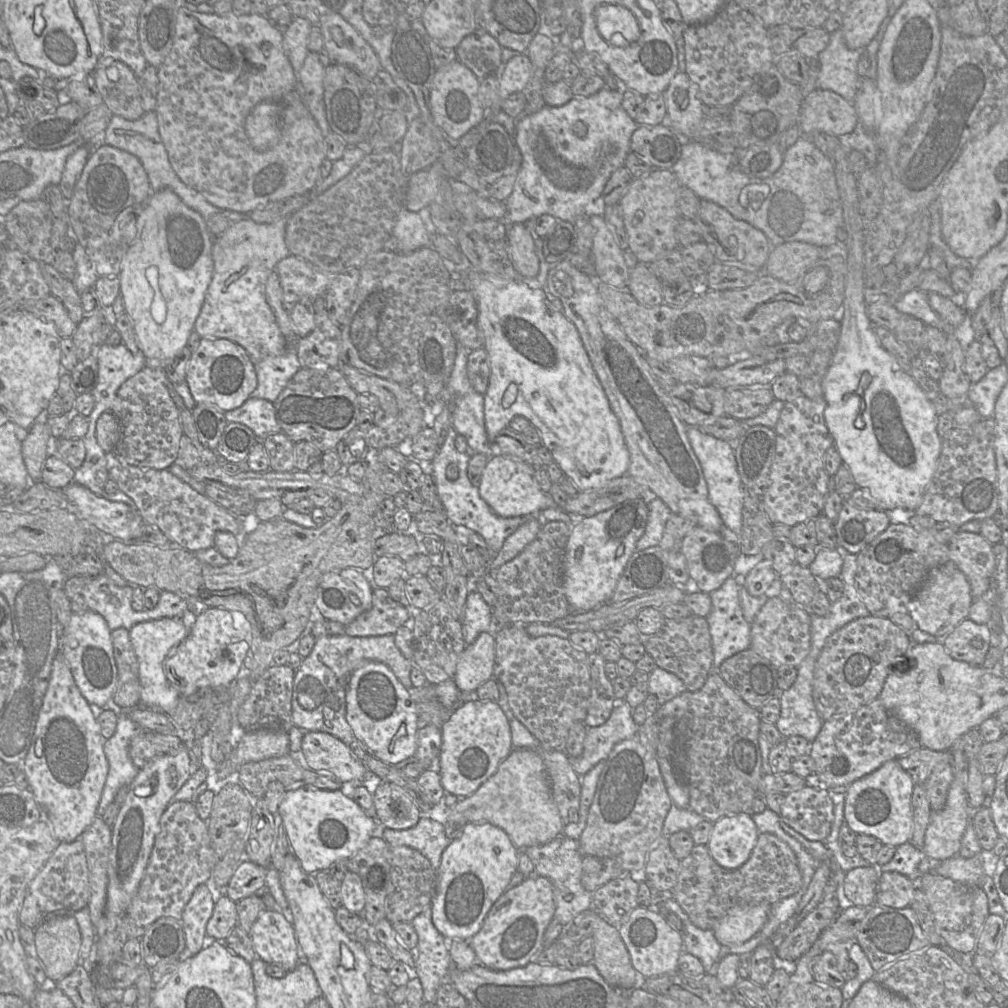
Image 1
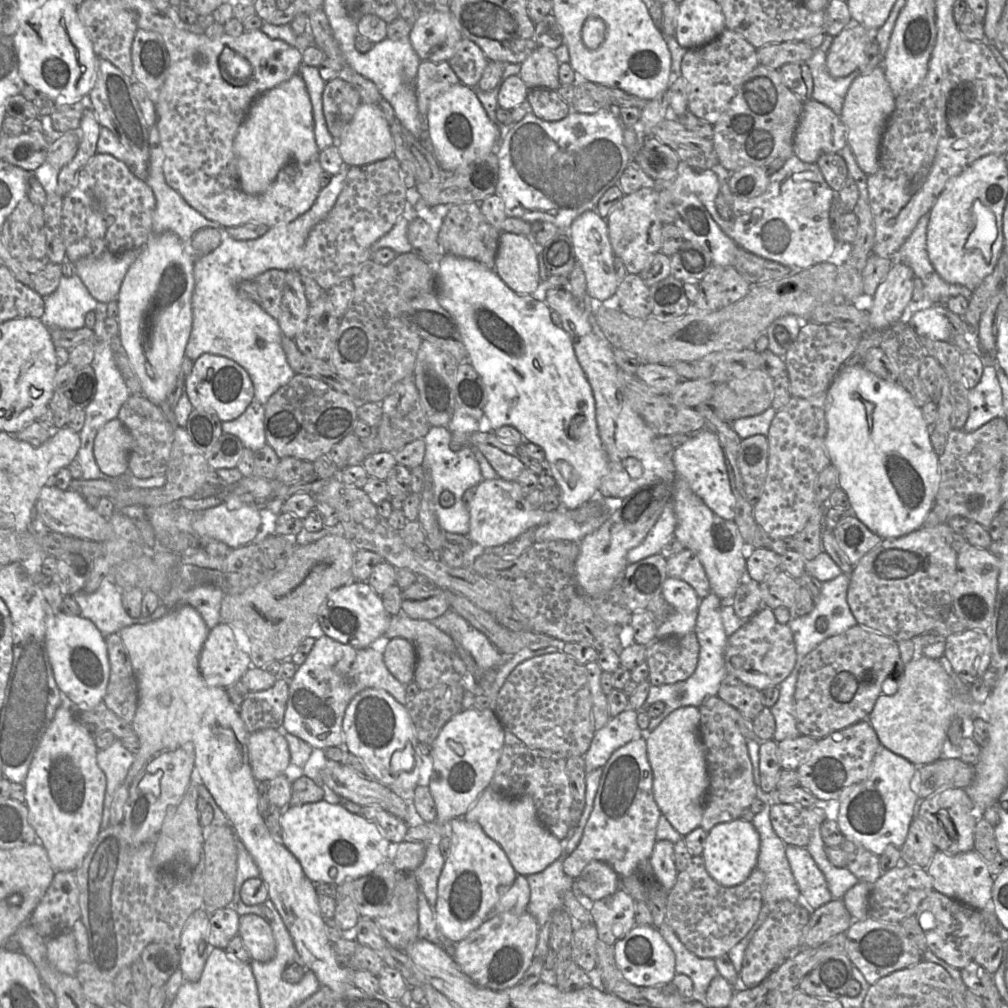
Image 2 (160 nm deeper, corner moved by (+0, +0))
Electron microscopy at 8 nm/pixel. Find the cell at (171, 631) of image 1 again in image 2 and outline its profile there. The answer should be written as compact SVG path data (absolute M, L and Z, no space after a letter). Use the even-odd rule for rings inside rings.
M184 605L180 606L176 609L170 610L166 615L162 616L161 618L154 620L149 623L145 624L135 624L131 625L128 627L124 627L121 630L117 632L125 646L125 648L128 651L131 665L135 674L135 678L138 683L138 705L137 705L137 710L135 713L135 716L132 721L132 727L133 730L136 734L136 736L139 739L139 749L138 752L134 756L134 761L132 765L130 766L128 773L125 777L124 784L126 784L128 787L131 786L133 780L136 778L136 776L145 768L145 766L158 754L164 752L164 751L173 751L183 745L186 742L192 742L194 745L194 750L195 750L195 762L194 766L198 770L199 775L203 781L203 784L206 786L206 788L209 790L211 793L213 799L215 800L216 804L220 807L222 812L226 815L228 820L230 821L231 826L234 829L235 835L241 840L243 843L244 847L246 850L249 852L251 857L253 858L254 862L259 868L260 871L260 877L264 880L268 887L268 897L271 899L273 904L275 905L278 913L280 914L285 926L287 927L289 934L291 935L295 948L300 956L300 958L304 962L304 967L307 969L310 969L314 972L314 974L317 977L318 982L320 983L321 986L326 986L329 987L332 991L335 993L345 993L349 988L355 987L353 985L353 975L355 973L355 969L351 968L349 966L348 958L339 956L332 948L332 943L329 942L326 931L325 931L325 919L321 916L319 904L318 904L318 898L317 898L317 892L315 888L315 884L310 881L307 876L305 875L301 864L297 860L297 858L282 844L282 843L277 843L271 836L270 831L267 829L264 823L264 819L262 815L260 815L259 810L258 810L258 794L256 790L256 783L255 779L253 777L250 763L249 763L249 756L248 756L248 744L247 744L247 738L248 738L248 731L246 730L246 727L240 718L238 711L232 706L231 702L229 701L229 698L226 694L225 688L226 687L210 687L208 686L205 681L203 676L201 675L200 669L199 669L199 656L201 653L201 650L203 648L203 645L207 639L209 629L206 626L203 618L201 615L191 606L189 605ZM162 694L169 694L171 697L171 701L168 705L163 705L160 703L159 698ZM214 726L221 726L223 728L226 728L230 730L231 737L228 735L214 735L212 732L212 727Z

